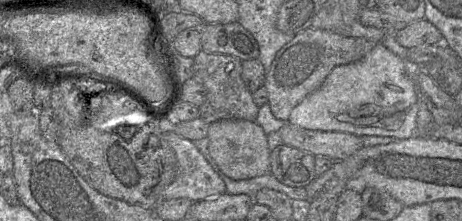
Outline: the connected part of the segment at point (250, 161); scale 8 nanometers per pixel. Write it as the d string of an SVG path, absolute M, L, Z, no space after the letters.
M218 120L208 126L209 153L220 170L234 180L245 180L270 173L267 135L255 121Z

